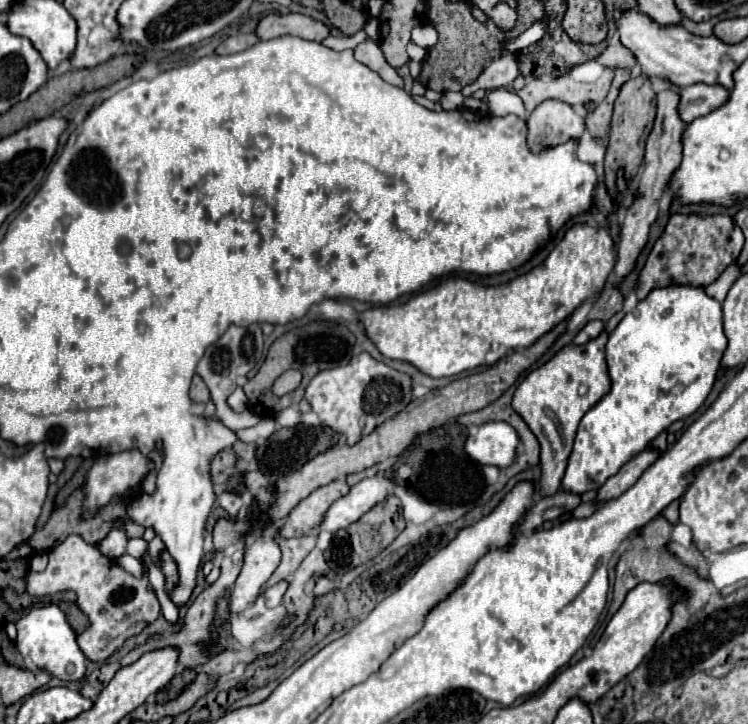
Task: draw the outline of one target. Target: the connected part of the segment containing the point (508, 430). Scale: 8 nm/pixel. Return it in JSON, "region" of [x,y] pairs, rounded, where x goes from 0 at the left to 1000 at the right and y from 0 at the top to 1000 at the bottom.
{"region":[[[652,583],[623,608],[623,624],[642,641],[676,646],[690,633],[693,597],[676,583]]]}

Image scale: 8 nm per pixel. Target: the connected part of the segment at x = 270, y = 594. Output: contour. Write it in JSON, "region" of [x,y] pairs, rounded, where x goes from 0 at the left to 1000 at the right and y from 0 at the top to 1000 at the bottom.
{"region":[[[377,801],[377,804],[372,804],[372,807],[361,809],[361,812],[356,812],[356,818],[353,818],[356,837],[358,837],[358,840],[369,840],[369,837],[377,831],[382,815],[385,815],[385,801]]]}

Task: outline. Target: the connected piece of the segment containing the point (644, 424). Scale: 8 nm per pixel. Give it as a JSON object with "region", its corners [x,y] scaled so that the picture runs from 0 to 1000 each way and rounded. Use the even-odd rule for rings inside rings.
{"region":[[[885,398],[869,403],[858,417],[853,417],[850,428],[840,431],[813,467],[810,500],[818,539],[781,572],[773,588],[767,622],[759,633],[757,655],[751,660],[751,677],[762,682],[799,677],[816,657],[826,652],[832,641],[837,641],[837,635],[858,624],[858,619],[864,619],[880,597],[904,580],[925,575],[941,558],[957,528],[968,483],[971,464],[965,456],[965,423],[955,412],[944,409],[941,398]],[[904,530],[914,533],[909,544],[898,541]]]}

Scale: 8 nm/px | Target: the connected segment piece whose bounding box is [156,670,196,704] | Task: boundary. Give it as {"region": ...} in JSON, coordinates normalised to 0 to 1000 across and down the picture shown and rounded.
{"region":[[[246,925],[246,928],[235,931],[235,934],[227,939],[227,945],[209,959],[209,967],[211,967],[214,972],[222,972],[222,970],[227,970],[227,967],[235,967],[235,964],[249,953],[249,948],[259,942],[259,936],[262,936],[262,928],[257,928],[257,925]]]}

